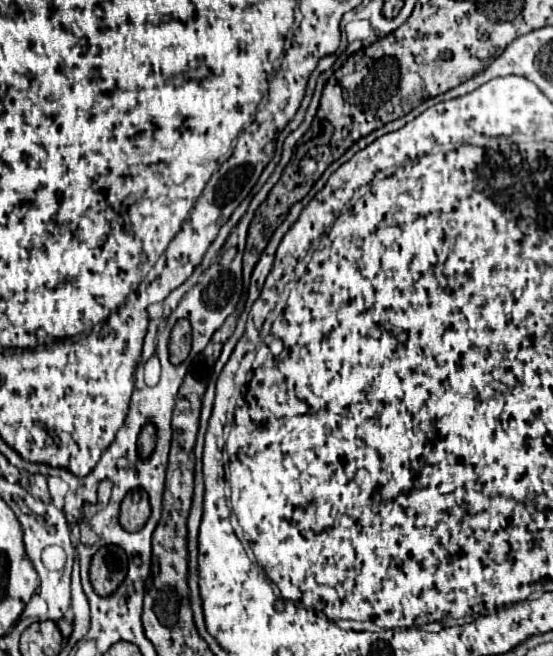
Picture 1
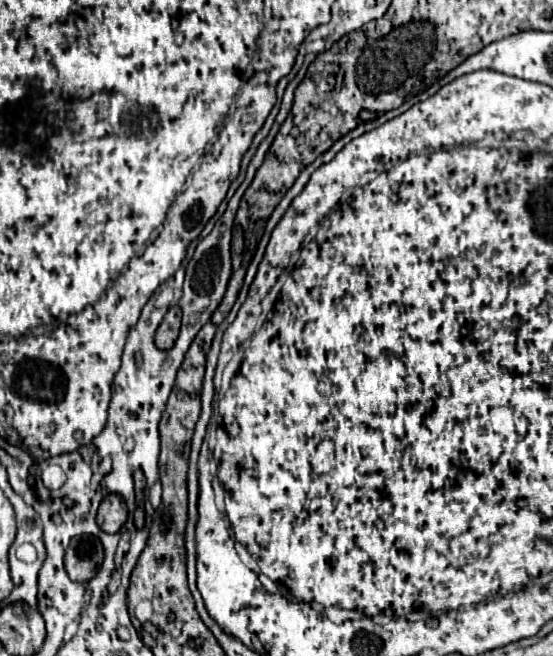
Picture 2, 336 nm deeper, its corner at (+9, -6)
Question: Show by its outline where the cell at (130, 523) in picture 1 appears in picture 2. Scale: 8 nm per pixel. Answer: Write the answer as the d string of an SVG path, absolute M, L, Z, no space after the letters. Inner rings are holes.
M108 494L98 508L98 526L108 534L116 534L126 524L126 520L128 508L124 498L118 494Z

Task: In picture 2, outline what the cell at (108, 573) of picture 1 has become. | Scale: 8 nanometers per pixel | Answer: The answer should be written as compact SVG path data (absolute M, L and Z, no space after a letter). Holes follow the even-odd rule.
M78 536L72 538L66 550L66 572L72 580L86 584L98 572L104 560L104 548L98 538L94 536Z

